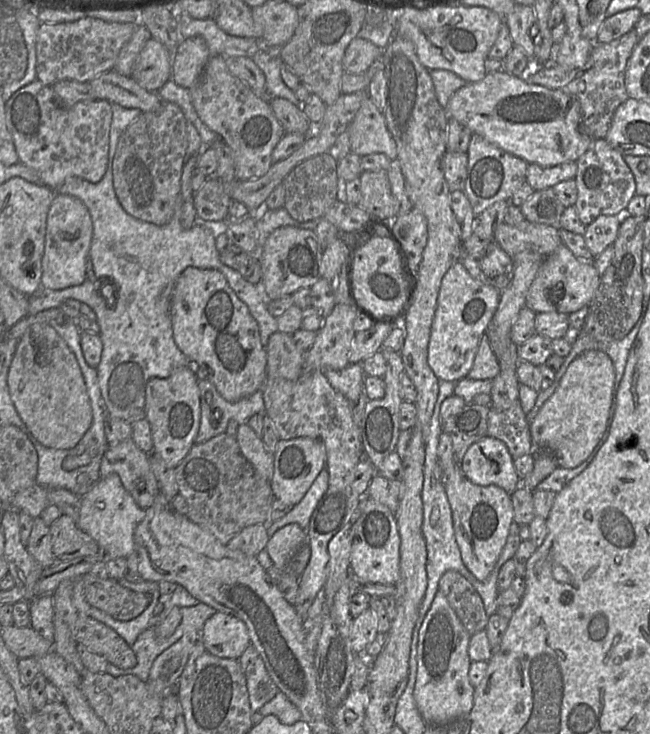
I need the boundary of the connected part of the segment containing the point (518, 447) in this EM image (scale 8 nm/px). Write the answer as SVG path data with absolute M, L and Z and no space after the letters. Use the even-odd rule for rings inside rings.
M519 399L506 410L490 407L488 436L504 442L512 459L526 454L533 455L529 423Z

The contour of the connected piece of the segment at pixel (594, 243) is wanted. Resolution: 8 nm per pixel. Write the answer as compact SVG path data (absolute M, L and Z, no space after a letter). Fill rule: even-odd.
M600 215L586 226L583 237L594 257L613 244L617 237L620 224L621 217L617 215Z

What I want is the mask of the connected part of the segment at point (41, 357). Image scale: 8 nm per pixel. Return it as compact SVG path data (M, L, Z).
M34 324L24 332L17 344L7 382L20 418L42 445L71 449L89 429L92 411L82 372L66 342L49 324Z

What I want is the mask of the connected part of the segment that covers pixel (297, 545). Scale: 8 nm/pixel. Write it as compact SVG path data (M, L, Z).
M288 524L278 530L266 546L269 556L278 568L286 568L299 549L308 542L307 532L298 524Z

